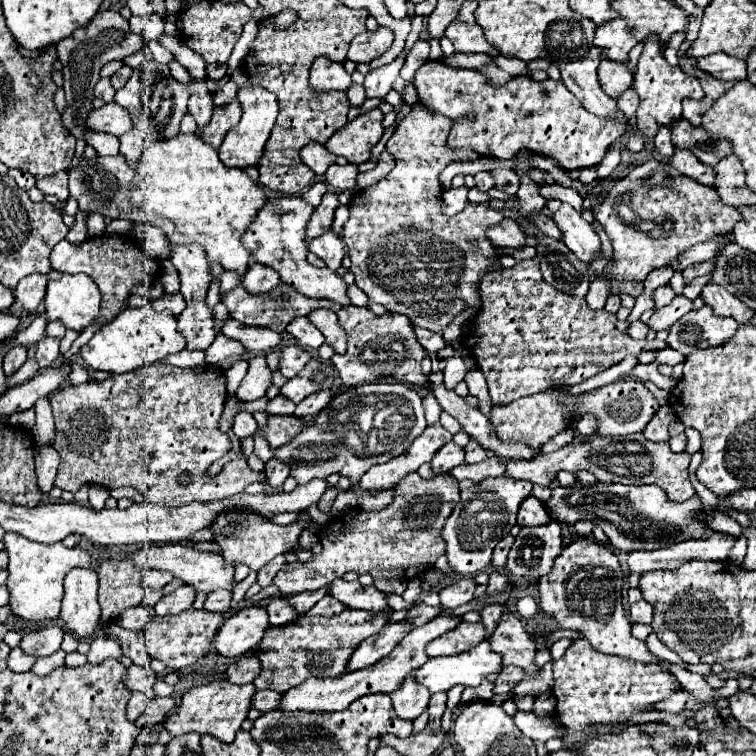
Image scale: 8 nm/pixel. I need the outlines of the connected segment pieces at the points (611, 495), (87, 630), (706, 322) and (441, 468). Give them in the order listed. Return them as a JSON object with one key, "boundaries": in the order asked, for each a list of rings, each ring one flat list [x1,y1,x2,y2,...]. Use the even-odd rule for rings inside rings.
{"boundaries":[[[595,482,589,486,555,486,551,498,545,502,549,516,567,526,585,520,595,526,601,526,611,544,623,552,633,550,635,542,671,542,671,540,687,540,687,538,703,538,705,522,695,520,695,514,703,508,699,496,683,504,673,504,667,500,665,492,655,484,643,486,627,486,627,484,603,484]],[[73,568,65,576,65,596,61,606,61,618,75,632,77,638,87,638,93,634,99,622,99,602,97,602,97,572,91,568]],[[703,306,679,318,669,328,667,344,683,356,689,356,695,350,723,344,723,340,729,340,735,334,737,326,735,320,715,316,711,306]],[[447,442,443,448,439,448,439,452,433,456,431,460,431,468,435,474,447,474,451,468,463,464,465,458,465,450,461,446,457,446,455,442]]]}

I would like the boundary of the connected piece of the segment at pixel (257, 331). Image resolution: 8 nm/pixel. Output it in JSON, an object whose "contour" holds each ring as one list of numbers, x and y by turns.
{"contour":[[229,318,223,324,221,332,231,340,241,342,245,346,245,350,251,354,267,354,269,350,277,348,281,342,281,336,277,332,273,332,269,328,245,326,245,324,239,324,235,318]]}

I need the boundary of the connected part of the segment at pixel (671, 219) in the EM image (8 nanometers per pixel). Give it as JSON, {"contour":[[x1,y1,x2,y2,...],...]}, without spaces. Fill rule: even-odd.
{"contour":[[655,160,643,162,629,176,617,180,605,200,593,206,591,212,605,228,613,246,613,260,607,264,605,274,591,280,585,296,593,310,604,308,611,294,609,286,629,281,643,282,651,270,667,266,681,252,715,234,731,232,739,220,739,212,733,206,723,204,713,186,703,186,691,178,679,176,667,162]]}

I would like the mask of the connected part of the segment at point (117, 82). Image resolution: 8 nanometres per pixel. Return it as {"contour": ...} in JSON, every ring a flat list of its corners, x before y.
{"contour":[[123,66,121,70,117,70,109,80,111,80,111,86,115,88,115,90,119,90,119,88,123,88,123,84,129,80,129,76,131,76,131,68,129,66]]}

